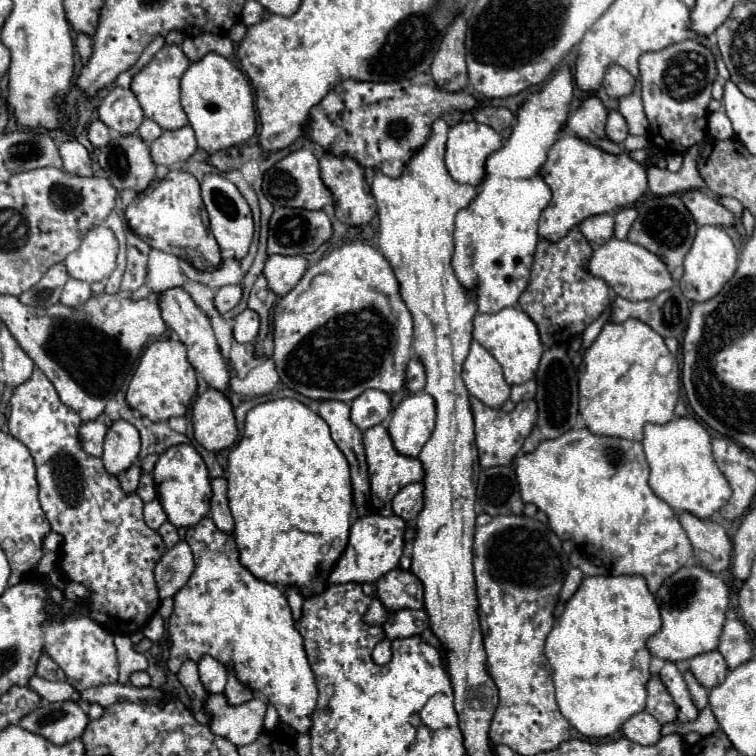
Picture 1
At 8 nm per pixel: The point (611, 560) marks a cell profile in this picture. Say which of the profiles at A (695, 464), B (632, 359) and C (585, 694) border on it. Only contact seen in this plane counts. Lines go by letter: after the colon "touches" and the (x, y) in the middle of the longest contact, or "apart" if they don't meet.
A: touches (650, 486)
B: touches (610, 435)
C: touches (635, 575)

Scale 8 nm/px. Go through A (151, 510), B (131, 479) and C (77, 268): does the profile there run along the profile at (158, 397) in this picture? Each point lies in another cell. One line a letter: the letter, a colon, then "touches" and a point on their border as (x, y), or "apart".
A: apart
B: apart
C: apart

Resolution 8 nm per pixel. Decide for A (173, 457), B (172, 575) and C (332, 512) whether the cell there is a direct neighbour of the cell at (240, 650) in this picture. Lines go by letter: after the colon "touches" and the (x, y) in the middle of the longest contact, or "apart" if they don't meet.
A: touches (199, 521)
B: touches (192, 570)
C: touches (248, 568)

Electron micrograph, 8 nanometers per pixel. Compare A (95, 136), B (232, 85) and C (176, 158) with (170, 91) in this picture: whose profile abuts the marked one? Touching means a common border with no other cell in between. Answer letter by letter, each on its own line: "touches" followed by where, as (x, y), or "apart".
A: apart
B: touches (179, 93)
C: touches (176, 128)

